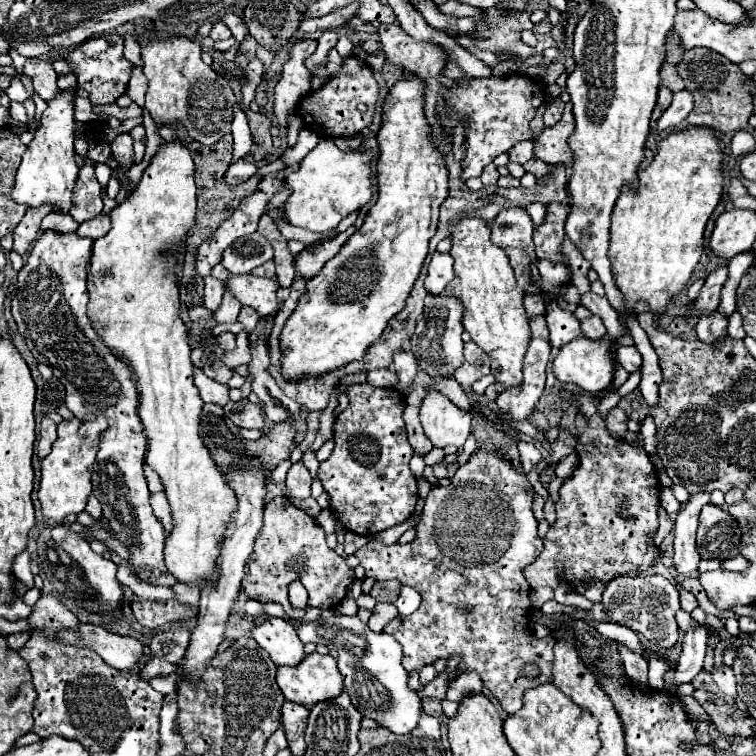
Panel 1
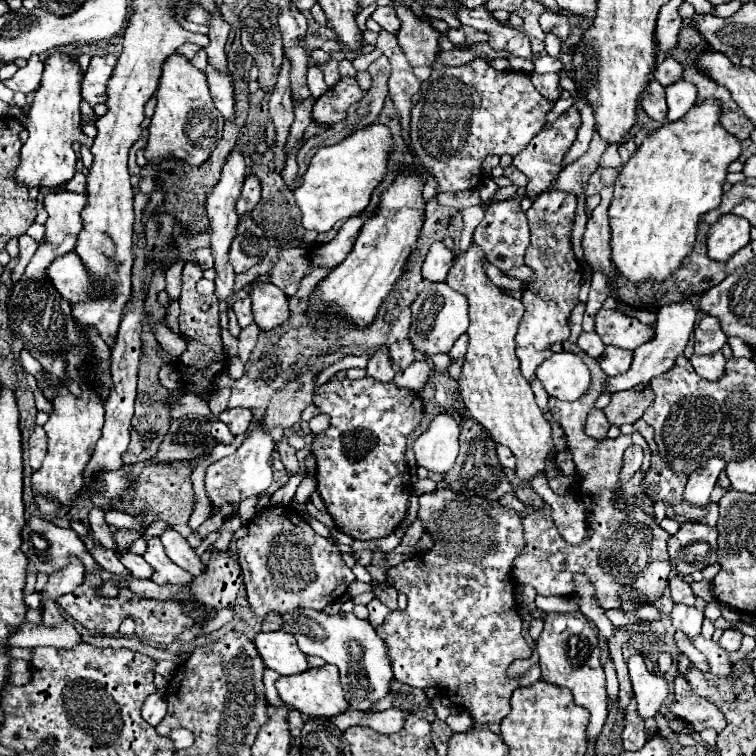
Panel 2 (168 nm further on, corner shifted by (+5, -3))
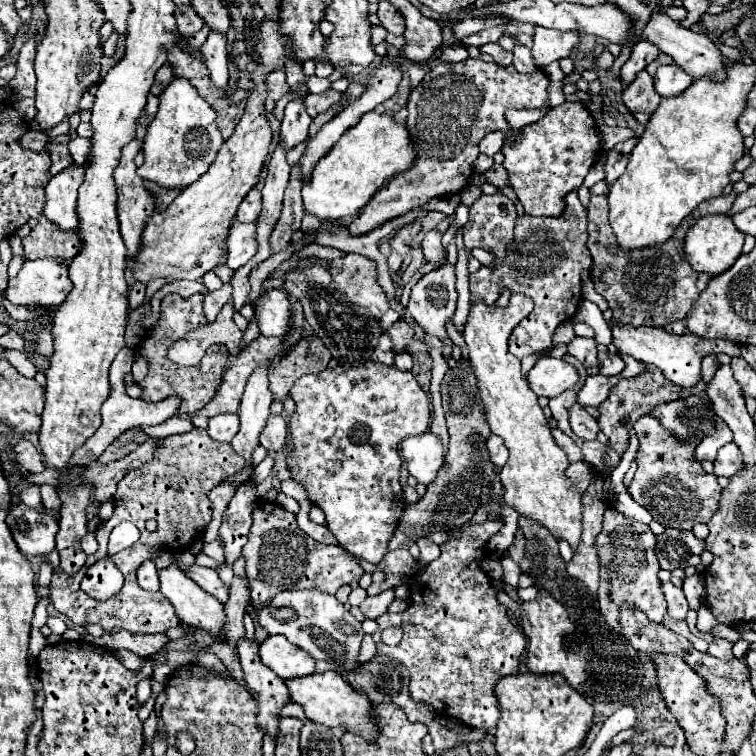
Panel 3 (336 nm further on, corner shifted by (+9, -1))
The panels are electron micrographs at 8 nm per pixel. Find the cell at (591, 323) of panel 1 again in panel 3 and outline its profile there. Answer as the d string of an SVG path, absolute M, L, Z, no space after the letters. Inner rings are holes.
M574 338L568 344L568 352L576 356L588 370L588 374L598 374L598 360L596 360L596 340L594 338Z

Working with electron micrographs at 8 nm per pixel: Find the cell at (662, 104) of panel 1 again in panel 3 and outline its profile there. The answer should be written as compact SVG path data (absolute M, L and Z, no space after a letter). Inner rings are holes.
M642 70L636 80L624 90L622 94L624 104L628 106L628 110L640 120L640 122L648 122L648 118L652 116L652 112L658 108L658 104L662 102L660 94L656 94L654 90L654 80L652 76Z

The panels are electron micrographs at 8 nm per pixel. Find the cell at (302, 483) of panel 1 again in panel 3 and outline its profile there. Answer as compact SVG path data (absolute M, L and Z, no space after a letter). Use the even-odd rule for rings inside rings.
M268 416L264 434L260 434L260 444L268 452L280 452L286 448L286 436L288 436L288 426L282 416Z

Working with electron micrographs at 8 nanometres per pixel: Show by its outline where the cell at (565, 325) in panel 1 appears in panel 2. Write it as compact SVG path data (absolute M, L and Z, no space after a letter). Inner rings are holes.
M562 342L562 344L552 346L552 352L560 351L578 354L584 364L590 368L590 374L592 374L590 388L582 398L578 398L574 402L562 402L556 398L548 400L548 408L550 408L554 420L560 422L560 426L566 434L566 440L568 440L568 448L574 454L578 474L582 476L578 496L584 502L584 508L588 514L586 526L588 526L588 530L592 530L592 536L586 538L578 546L566 544L552 522L550 506L544 506L542 512L528 514L524 518L524 540L526 540L524 552L518 556L518 560L514 564L514 578L520 584L534 586L536 592L542 596L570 596L570 594L574 594L572 574L582 572L594 584L596 600L604 610L620 608L620 604L622 604L620 596L630 590L636 592L636 596L640 596L642 604L654 604L664 594L664 590L668 586L670 558L666 552L666 542L668 542L670 534L664 532L652 516L648 516L640 508L636 508L634 500L632 500L634 496L642 494L640 484L642 484L644 472L650 468L650 448L642 440L640 434L618 436L616 440L610 440L610 438L594 440L584 434L584 420L586 420L590 408L594 406L596 398L602 394L604 380L608 376L602 372L600 362L586 356L586 353L582 352L576 344ZM630 444L636 444L644 450L644 462L642 462L642 468L626 484L622 484L620 482L622 454ZM618 498L624 500L626 510L614 508L614 502Z

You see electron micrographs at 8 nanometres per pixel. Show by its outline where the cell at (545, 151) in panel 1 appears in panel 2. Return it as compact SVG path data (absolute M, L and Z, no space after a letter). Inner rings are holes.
M572 106L568 112L560 114L558 120L554 120L552 124L546 124L534 138L532 142L520 152L514 156L514 166L526 174L528 178L528 184L526 184L526 196L534 202L542 192L546 192L552 182L558 178L560 170L562 170L562 164L564 164L564 156L566 152L570 150L572 142L576 140L576 132L580 128L582 120L580 120L580 112L576 106Z

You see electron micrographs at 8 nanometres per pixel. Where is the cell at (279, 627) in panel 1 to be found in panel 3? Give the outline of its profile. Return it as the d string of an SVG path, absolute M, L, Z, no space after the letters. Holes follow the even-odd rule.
M266 636L260 644L260 660L282 680L314 674L314 658L304 654L304 650L288 642L284 636Z

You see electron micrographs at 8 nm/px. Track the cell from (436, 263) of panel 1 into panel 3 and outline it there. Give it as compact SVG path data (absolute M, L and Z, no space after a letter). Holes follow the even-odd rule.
M430 230L422 240L422 250L426 256L426 262L434 262L436 266L442 266L446 262L446 250L442 246L442 236L436 230Z

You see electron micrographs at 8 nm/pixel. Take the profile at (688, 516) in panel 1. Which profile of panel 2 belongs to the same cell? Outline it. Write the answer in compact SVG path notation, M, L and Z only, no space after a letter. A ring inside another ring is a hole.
M714 456L706 462L706 466L698 468L688 476L688 484L684 490L684 498L696 506L706 506L714 488L718 474L724 470L726 460L722 456Z

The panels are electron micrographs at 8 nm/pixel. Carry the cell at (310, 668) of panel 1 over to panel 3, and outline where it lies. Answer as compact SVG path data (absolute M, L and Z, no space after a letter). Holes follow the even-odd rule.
M336 670L290 678L290 680L286 680L286 686L290 690L292 702L298 702L310 720L320 722L330 728L344 726L348 732L360 734L366 740L372 740L378 734L378 730L370 718L372 702L368 702L368 698L364 698L360 692L356 692Z

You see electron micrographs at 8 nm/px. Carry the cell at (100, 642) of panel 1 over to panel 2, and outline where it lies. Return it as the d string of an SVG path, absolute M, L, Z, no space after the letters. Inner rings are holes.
M44 598L44 620L40 626L24 622L16 634L8 640L10 646L18 648L38 648L38 646L56 646L56 648L74 648L82 644L76 628L66 622L60 614L58 604L54 600Z

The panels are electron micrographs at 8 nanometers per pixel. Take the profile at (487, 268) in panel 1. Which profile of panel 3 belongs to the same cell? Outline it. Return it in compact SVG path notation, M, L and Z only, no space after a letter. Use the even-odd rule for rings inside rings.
M514 294L506 308L488 306L478 300L470 304L464 340L468 344L470 370L478 380L478 394L482 400L484 420L490 424L492 434L504 440L510 452L508 464L500 470L500 482L506 490L504 502L518 514L524 514L544 524L554 538L564 538L576 550L582 534L582 504L576 488L566 480L564 470L570 464L564 450L554 442L552 430L538 406L536 394L530 390L520 374L520 360L508 352L512 330L534 308L534 302L524 294Z

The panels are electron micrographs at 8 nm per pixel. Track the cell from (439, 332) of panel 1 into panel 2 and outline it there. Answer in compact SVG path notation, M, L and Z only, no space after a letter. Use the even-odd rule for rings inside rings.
M426 282L416 300L412 302L412 328L410 340L416 348L416 356L424 358L424 354L448 354L452 344L468 330L468 300L452 290L446 282Z

